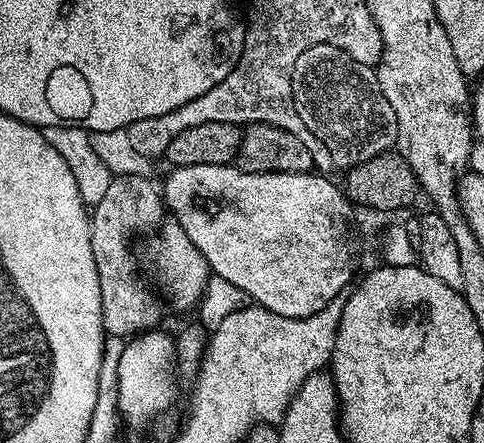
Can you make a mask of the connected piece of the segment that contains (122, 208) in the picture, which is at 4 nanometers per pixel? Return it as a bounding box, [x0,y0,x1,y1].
[89,175,163,337]

